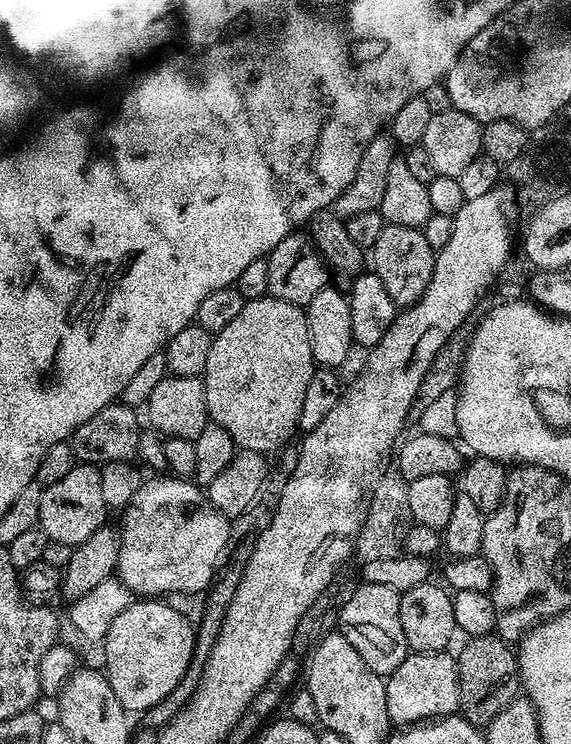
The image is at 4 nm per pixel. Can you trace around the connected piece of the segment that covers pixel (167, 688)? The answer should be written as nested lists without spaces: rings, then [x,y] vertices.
[[[140,598],[135,602],[137,604],[125,603],[121,607],[118,618],[110,622],[110,630],[102,641],[102,671],[108,678],[110,690],[114,690],[114,698],[118,698],[129,714],[148,712],[179,689],[196,640],[194,625],[163,599]]]

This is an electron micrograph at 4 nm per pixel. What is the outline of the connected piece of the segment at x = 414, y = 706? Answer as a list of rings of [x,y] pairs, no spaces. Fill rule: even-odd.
[[[451,651],[412,652],[384,681],[388,719],[396,726],[415,726],[432,722],[460,711],[458,670]]]

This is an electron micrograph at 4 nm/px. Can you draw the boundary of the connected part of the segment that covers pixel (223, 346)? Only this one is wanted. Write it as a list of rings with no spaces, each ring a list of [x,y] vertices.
[[[266,295],[257,300],[245,300],[241,312],[227,324],[226,330],[213,335],[210,358],[206,358],[202,377],[208,418],[230,434],[237,449],[271,454],[300,428],[302,402],[306,402],[306,386],[310,386],[314,371],[312,343],[304,314],[301,305]]]

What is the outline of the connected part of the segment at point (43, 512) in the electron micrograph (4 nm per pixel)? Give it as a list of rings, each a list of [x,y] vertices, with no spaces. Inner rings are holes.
[[[77,464],[66,478],[47,485],[40,493],[40,522],[38,527],[53,544],[77,545],[86,542],[94,530],[105,527],[106,509],[102,502],[102,478],[95,464]]]

